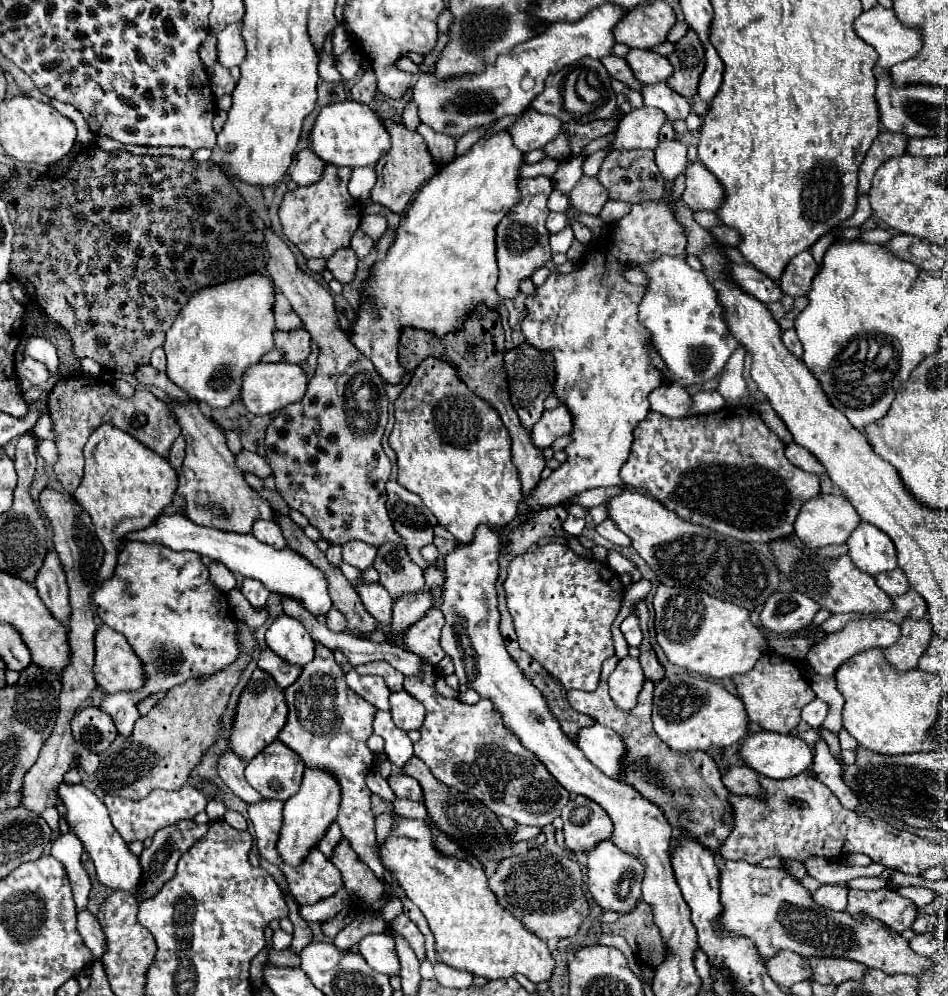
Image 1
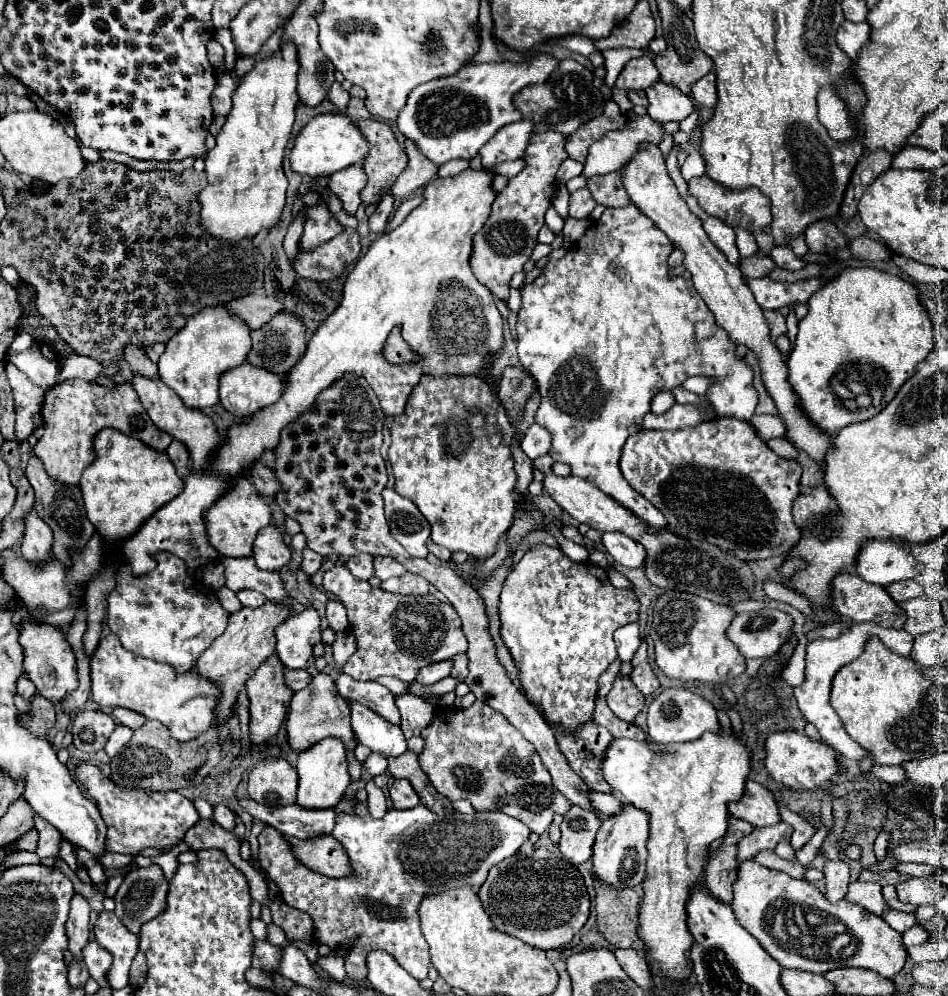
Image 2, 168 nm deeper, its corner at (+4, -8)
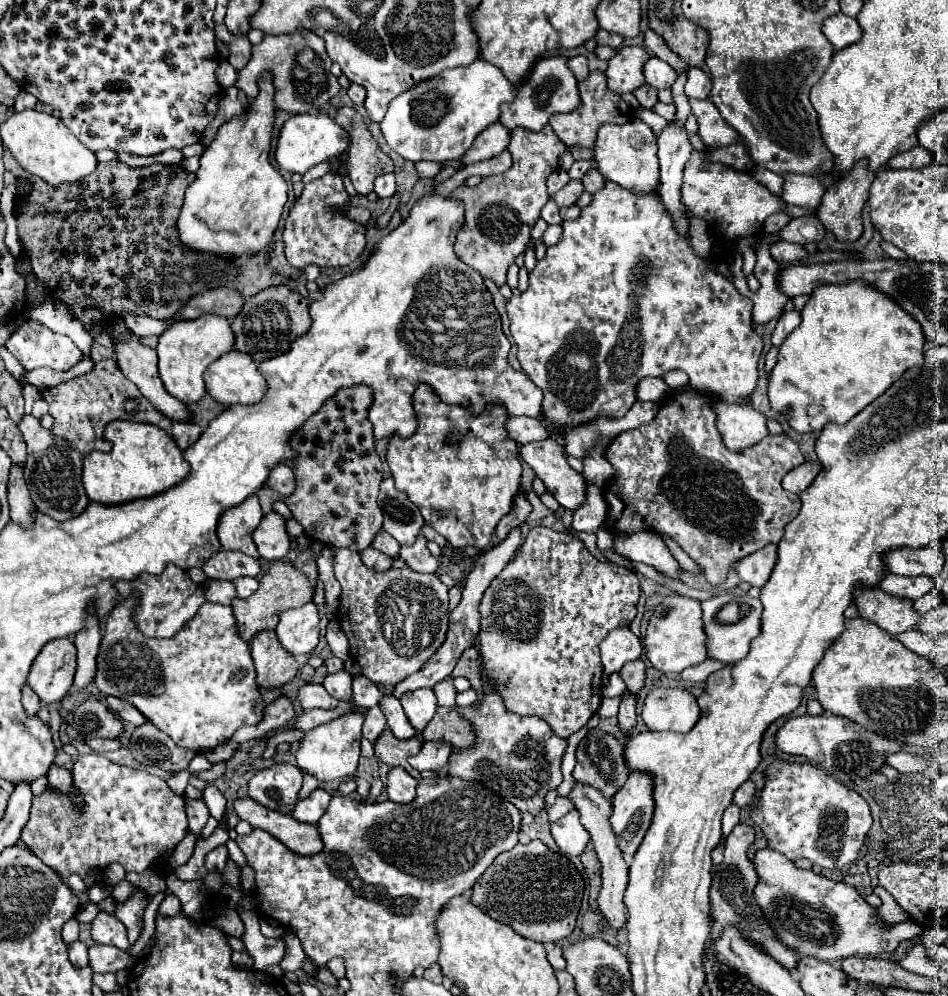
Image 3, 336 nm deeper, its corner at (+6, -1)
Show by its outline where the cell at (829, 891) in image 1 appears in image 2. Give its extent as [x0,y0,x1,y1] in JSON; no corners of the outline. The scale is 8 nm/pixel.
[824,861,850,901]

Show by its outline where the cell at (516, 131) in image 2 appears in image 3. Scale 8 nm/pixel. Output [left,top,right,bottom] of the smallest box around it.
[462,122,510,164]

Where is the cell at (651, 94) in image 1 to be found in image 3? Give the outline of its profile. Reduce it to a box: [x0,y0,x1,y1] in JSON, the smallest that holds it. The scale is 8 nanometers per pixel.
[644,56,676,90]

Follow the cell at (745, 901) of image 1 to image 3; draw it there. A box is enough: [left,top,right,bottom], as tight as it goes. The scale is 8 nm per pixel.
[752,848,922,962]

